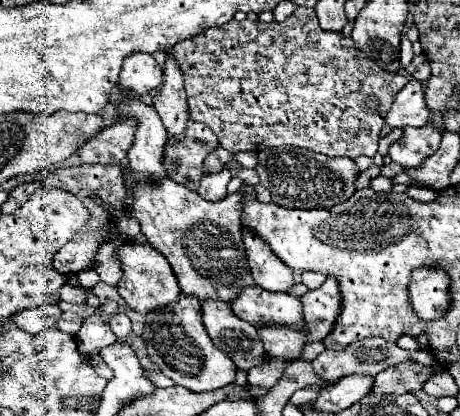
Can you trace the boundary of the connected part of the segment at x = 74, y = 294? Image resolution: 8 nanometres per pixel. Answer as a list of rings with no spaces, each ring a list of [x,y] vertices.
[[[63,284],[61,290],[59,290],[57,300],[69,302],[69,304],[83,304],[85,302],[85,296],[87,296],[87,290],[75,288],[75,286],[69,286],[69,284]]]

